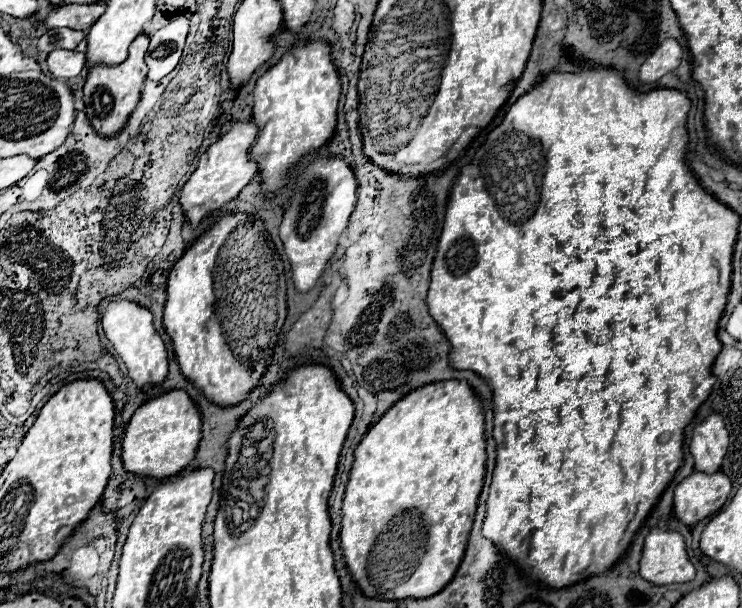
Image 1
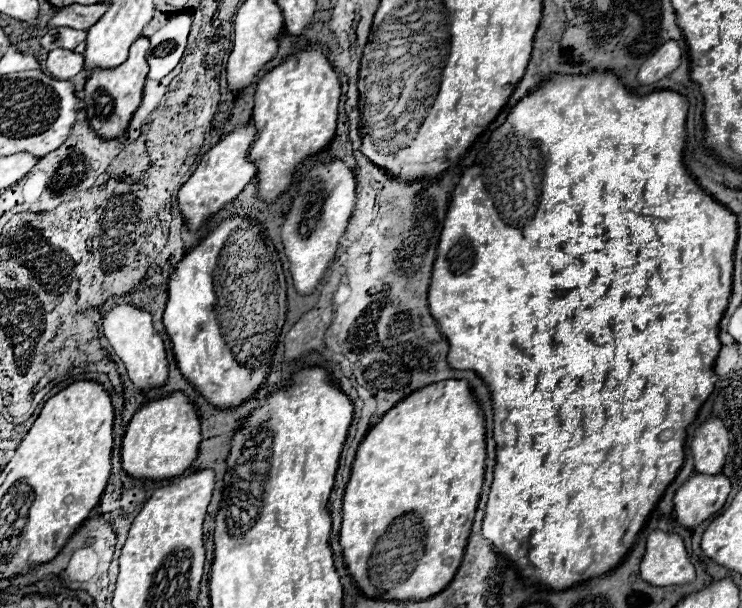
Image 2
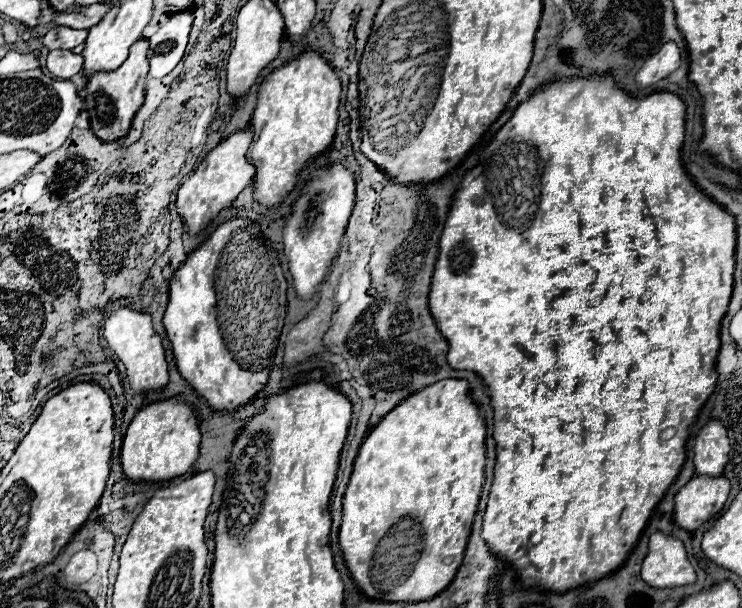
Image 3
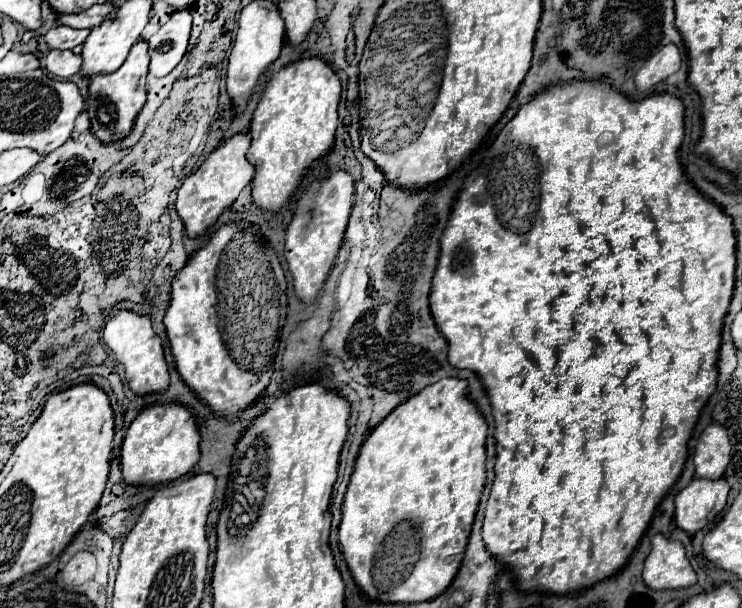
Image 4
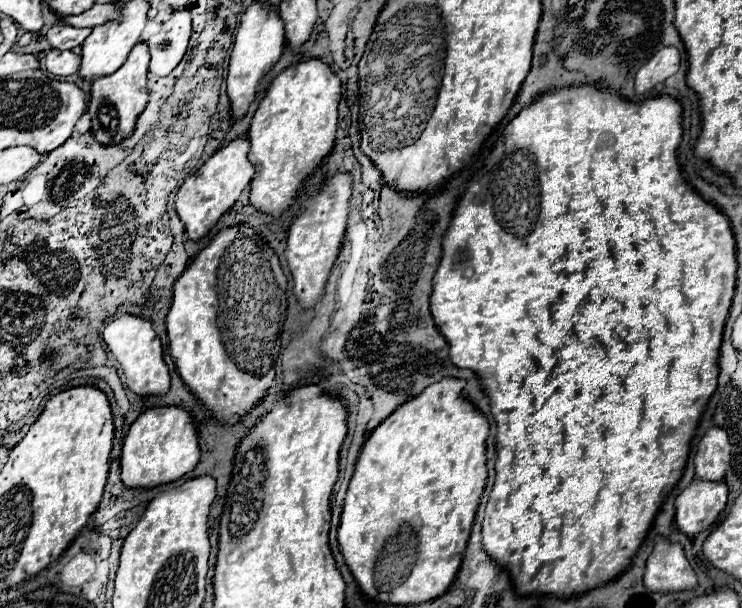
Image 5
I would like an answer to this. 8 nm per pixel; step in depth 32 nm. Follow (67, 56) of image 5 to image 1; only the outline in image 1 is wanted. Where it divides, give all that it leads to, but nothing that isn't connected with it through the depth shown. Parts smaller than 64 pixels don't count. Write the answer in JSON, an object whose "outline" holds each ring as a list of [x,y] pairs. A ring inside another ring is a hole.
{"outline":[[[54,50],[48,54],[46,62],[56,78],[74,78],[86,66],[86,56],[76,50]]]}

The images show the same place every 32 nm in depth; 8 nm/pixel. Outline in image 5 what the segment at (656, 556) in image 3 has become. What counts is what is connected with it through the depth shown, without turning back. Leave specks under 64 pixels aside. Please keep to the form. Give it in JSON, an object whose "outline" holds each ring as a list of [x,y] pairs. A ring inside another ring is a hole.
{"outline":[[[654,538],[654,550],[646,560],[644,586],[650,592],[680,592],[696,588],[698,580],[680,544]]]}

